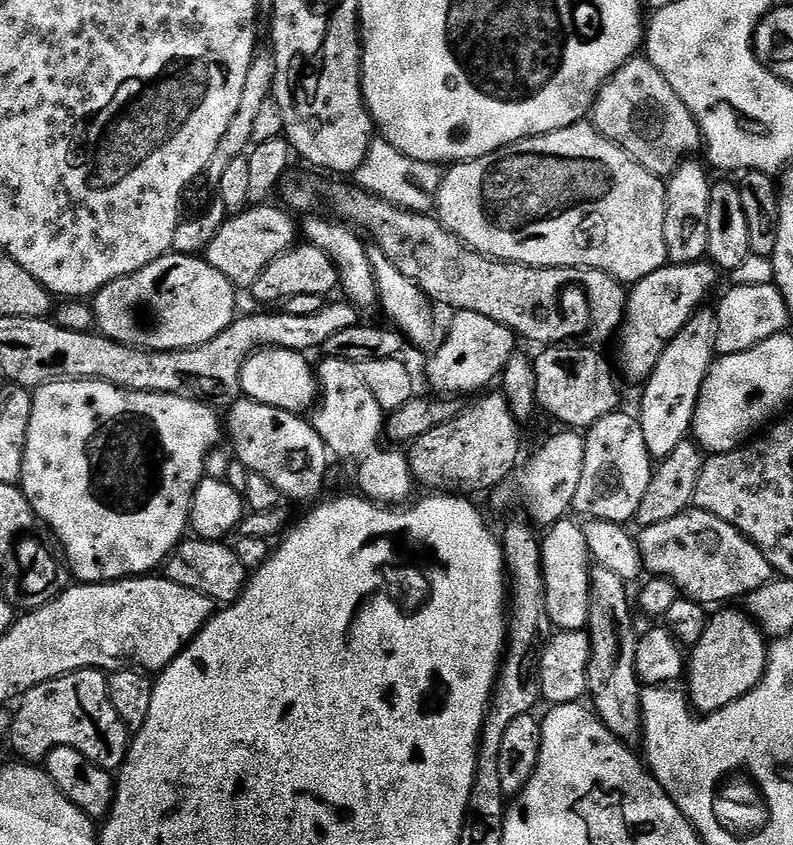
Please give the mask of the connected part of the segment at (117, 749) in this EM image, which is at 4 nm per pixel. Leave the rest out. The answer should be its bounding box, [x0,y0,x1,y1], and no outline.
[10,668,130,773]

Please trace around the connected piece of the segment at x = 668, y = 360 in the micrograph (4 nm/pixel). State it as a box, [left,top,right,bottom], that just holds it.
[638,306,720,461]

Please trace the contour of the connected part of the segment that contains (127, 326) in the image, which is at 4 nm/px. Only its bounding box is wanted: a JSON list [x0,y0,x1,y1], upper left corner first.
[94,252,238,352]

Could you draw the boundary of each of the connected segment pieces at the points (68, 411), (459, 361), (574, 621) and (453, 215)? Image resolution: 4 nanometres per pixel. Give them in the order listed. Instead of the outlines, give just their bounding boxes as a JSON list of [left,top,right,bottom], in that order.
[[19,380,222,584],[428,312,518,394],[542,518,592,632],[434,122,668,286]]

